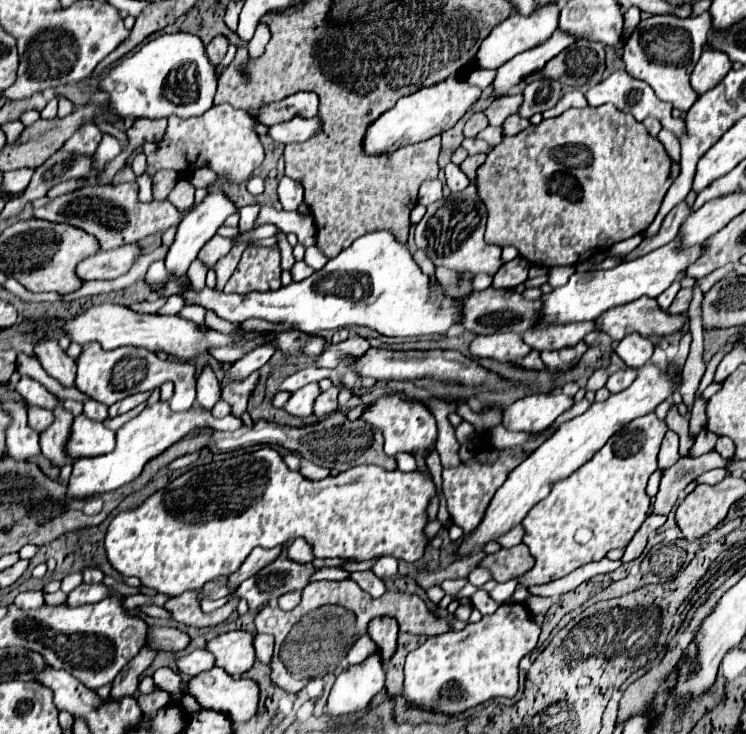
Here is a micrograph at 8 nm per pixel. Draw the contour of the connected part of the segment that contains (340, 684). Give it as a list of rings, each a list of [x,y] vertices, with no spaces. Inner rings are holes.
[[[378,651],[362,663],[344,669],[336,677],[326,711],[330,715],[348,715],[366,709],[370,699],[382,691],[384,675],[386,671]]]

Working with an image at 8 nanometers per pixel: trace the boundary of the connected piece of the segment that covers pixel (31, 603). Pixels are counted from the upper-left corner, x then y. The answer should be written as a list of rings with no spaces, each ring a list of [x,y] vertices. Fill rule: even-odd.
[[[42,590],[25,591],[17,595],[14,604],[23,610],[30,610],[40,607],[44,603]]]

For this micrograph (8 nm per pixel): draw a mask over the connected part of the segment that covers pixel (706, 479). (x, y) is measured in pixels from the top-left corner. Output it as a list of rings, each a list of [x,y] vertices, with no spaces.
[[[712,469],[712,471],[706,471],[706,473],[698,475],[698,477],[696,477],[696,485],[702,485],[702,483],[706,483],[706,485],[716,485],[716,483],[720,483],[726,475],[728,475],[726,469]]]

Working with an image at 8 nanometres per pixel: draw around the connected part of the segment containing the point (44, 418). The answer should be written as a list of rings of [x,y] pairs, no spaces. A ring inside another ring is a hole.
[[[30,405],[28,407],[28,423],[30,423],[30,427],[34,429],[34,431],[44,431],[50,423],[52,423],[52,419],[54,419],[54,415],[52,415],[52,411],[48,411],[48,409],[42,409],[42,407],[34,407],[34,405]]]

